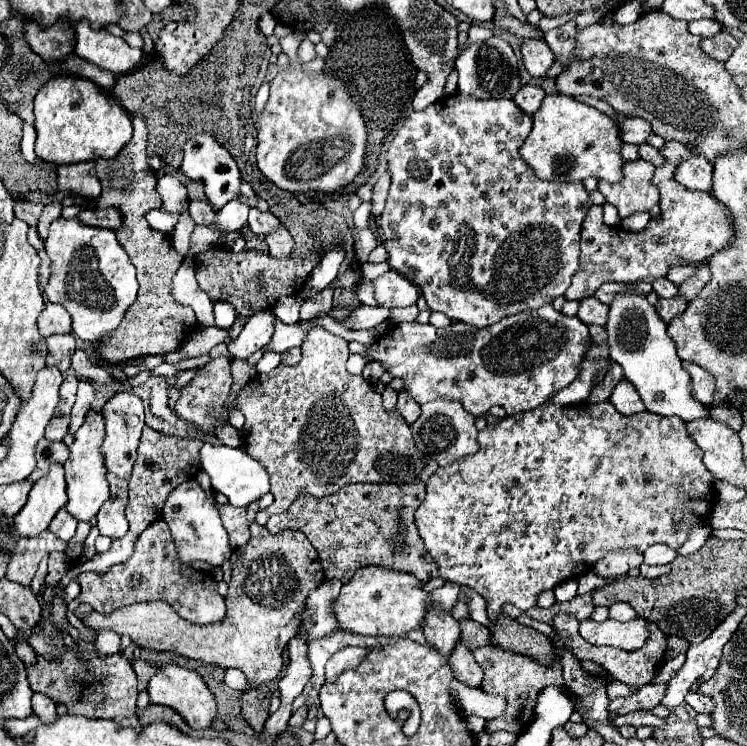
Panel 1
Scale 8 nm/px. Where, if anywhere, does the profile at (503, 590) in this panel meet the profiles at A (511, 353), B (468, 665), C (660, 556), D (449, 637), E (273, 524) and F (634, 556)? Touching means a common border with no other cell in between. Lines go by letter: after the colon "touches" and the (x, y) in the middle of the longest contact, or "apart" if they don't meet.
A: touches (452, 399)
B: apart
C: touches (660, 543)
D: apart
E: touches (419, 534)
F: touches (616, 550)

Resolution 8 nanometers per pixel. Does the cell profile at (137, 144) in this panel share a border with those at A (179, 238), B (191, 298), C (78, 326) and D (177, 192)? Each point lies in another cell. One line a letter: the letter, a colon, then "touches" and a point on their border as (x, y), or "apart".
A: touches (175, 248)
B: touches (177, 300)
C: touches (136, 280)
D: touches (157, 191)

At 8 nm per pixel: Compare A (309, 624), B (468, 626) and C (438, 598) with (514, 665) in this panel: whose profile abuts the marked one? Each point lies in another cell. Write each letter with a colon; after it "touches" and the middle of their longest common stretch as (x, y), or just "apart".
A: apart
B: touches (482, 645)
C: apart

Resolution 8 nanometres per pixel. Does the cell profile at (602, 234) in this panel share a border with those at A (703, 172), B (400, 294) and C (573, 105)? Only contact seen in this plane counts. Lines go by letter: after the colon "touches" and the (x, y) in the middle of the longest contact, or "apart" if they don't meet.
A: touches (684, 185)
B: apart
C: apart

